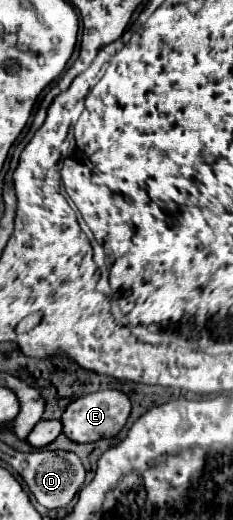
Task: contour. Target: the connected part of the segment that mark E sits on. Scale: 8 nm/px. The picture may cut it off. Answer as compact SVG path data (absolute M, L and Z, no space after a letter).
M107 389L107 391L97 391L97 393L83 395L77 401L73 401L65 409L65 413L61 415L63 435L67 439L71 439L73 443L95 443L95 441L105 439L105 437L115 437L123 429L123 425L129 417L129 411L131 411L129 397L123 395L121 391Z

